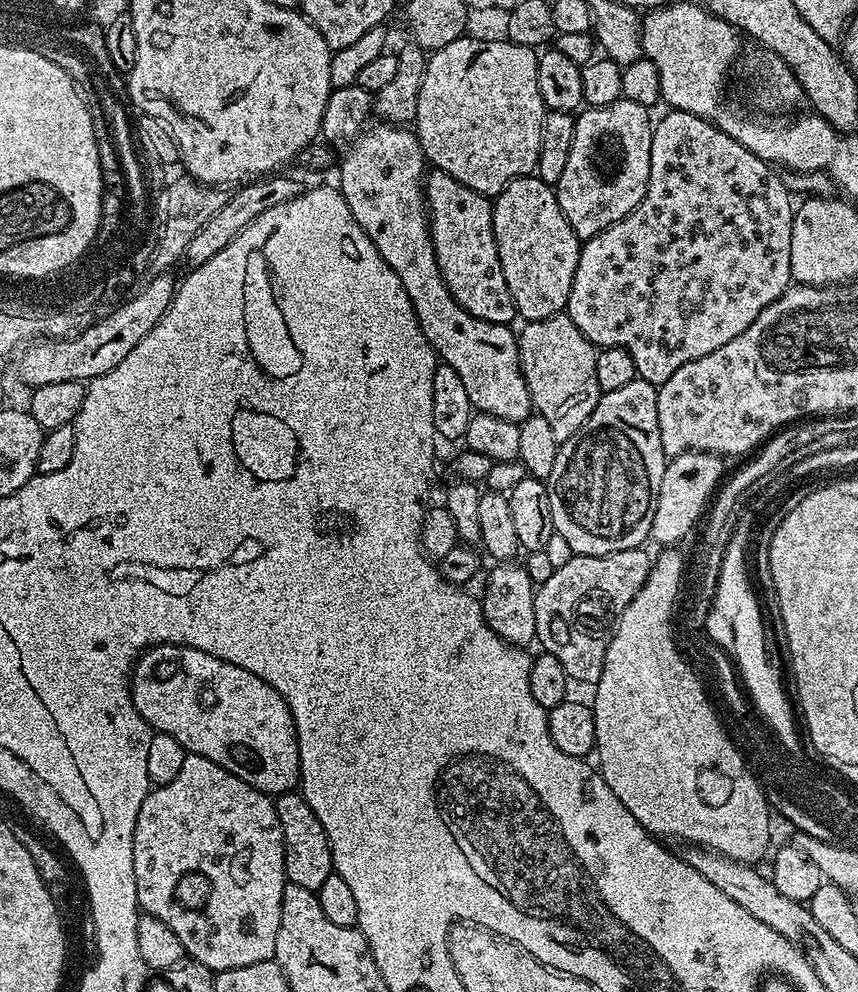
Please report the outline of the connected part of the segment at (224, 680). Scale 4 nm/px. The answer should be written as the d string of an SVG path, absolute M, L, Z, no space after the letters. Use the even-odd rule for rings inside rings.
M155 644L152 648L144 649L140 653L140 659L133 664L130 687L132 689L132 701L138 710L138 714L142 714L145 722L156 732L170 734L170 738L174 738L174 742L178 742L178 746L182 746L185 753L201 756L202 758L210 758L210 762L218 762L218 766L230 770L230 774L242 778L242 782L250 782L250 786L254 786L254 790L265 792L267 796L273 798L281 796L283 792L291 792L299 785L300 759L298 758L298 742L296 741L296 731L294 730L294 718L290 714L282 694L278 694L278 690L274 690L274 686L262 682L262 678L258 678L258 674L250 674L250 670L242 670L242 666L234 666L222 658L214 658L214 654L206 654L202 650L194 650L190 646Z

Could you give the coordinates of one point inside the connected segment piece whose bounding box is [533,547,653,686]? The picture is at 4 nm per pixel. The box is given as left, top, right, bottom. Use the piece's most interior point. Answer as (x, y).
(576, 609)

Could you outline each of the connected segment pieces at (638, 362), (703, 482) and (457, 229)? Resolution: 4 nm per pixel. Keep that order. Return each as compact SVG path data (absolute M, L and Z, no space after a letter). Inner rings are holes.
M675 110L665 111L660 121L655 121L652 130L652 145L650 146L650 182L646 186L646 194L642 202L626 218L614 222L606 230L594 234L580 245L578 270L574 270L574 286L570 286L570 298L566 315L582 330L582 334L597 349L625 348L634 358L637 377L654 385L661 385L679 370L686 362L694 362L698 358L706 358L718 346L726 346L730 338L738 338L770 302L774 302L793 283L790 270L790 230L792 229L792 213L794 211L794 196L787 183L780 180L781 173L768 161L750 154L742 142L734 142L730 134L717 128L708 120L698 118L689 112Z
M683 452L677 456L671 457L665 463L664 473L662 474L662 486L658 490L656 499L656 509L652 519L651 539L657 540L660 546L676 546L683 536L688 536L692 532L692 527L700 520L700 515L705 515L718 485L721 483L720 475L724 472L725 461L721 457L714 455L712 452Z
M437 168L427 173L423 186L434 254L450 294L462 308L474 314L474 318L491 324L511 325L517 319L516 307L498 258L492 221L493 201L470 190L470 186L462 186L458 178L450 178L450 174Z

